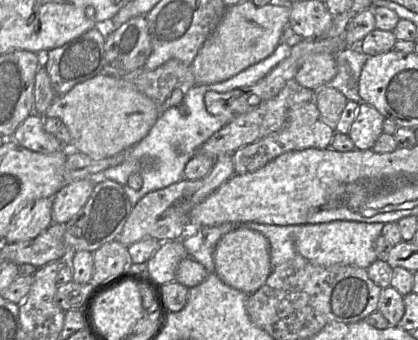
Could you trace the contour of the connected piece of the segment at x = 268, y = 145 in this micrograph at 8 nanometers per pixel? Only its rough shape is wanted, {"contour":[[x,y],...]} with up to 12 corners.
{"contour":[[315,101],[297,104],[282,129],[232,154],[235,174],[289,151],[330,148],[335,129]]}

